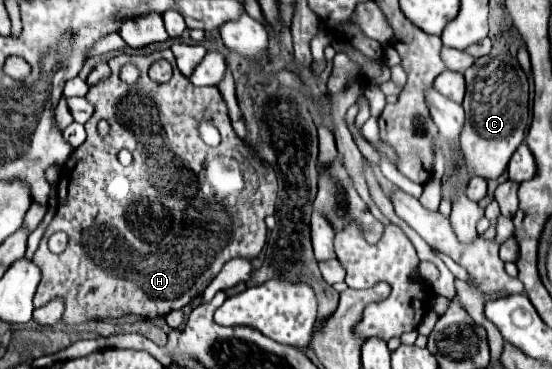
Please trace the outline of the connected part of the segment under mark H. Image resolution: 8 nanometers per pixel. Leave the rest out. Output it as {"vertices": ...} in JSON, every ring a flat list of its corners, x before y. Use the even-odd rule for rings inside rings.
{"vertices":[[170,48,148,56,120,54,114,56,108,64,112,68,112,76,92,86,86,94,86,100,94,106,92,118,84,124,88,138,72,152,70,160,66,162,66,182,58,182,58,210,32,258,32,262,42,270,34,306,40,308,52,298,64,298,64,324,84,324,100,318,122,318,126,314,156,318,188,306,192,298,200,296,206,290,206,286,222,270,224,262,232,258,252,260,260,254,266,242,264,218,268,214,274,214,278,190,274,172,254,170,254,164,258,166,256,154,252,154,252,150,244,146,244,142,234,134,228,108,218,88,194,86,178,70],[160,58,168,60,174,66,174,76,166,84,156,84,148,78,150,64],[122,64,138,66,140,78,134,84,120,80],[100,120,106,120,110,124,110,132,106,136,100,136,96,132,96,124],[202,120,210,120,222,134,222,144,218,148,210,148,202,142,198,132,198,124],[120,148,128,148,132,152,132,166,122,166,118,162,116,154],[58,230,66,232,70,240,66,250,56,256,48,250,46,242,48,236],[198,256,200,268,188,268]]}

